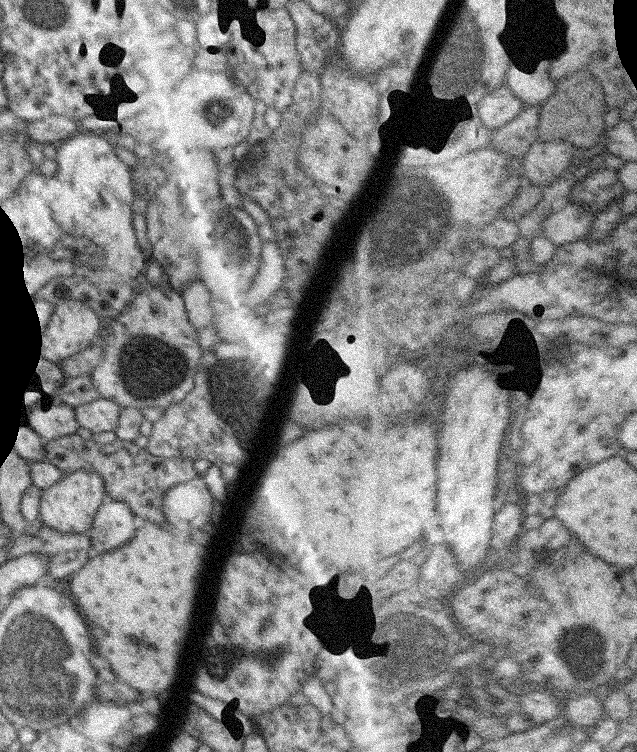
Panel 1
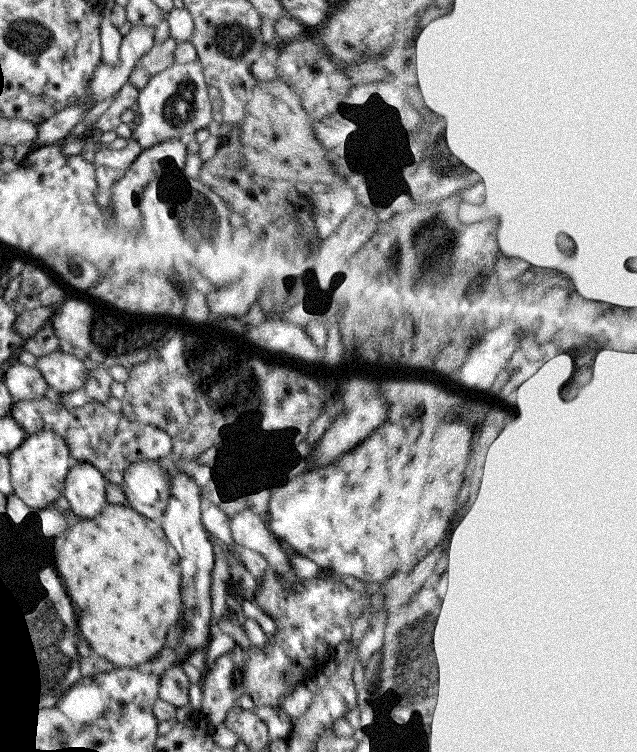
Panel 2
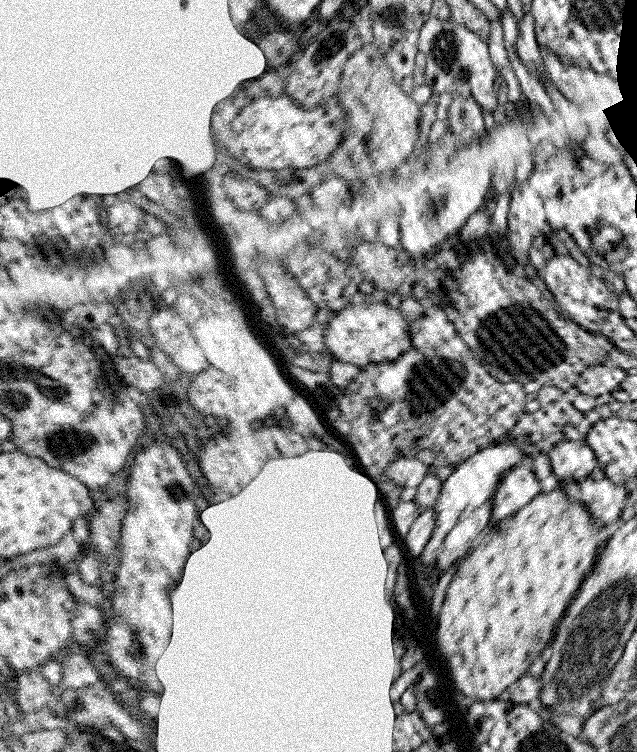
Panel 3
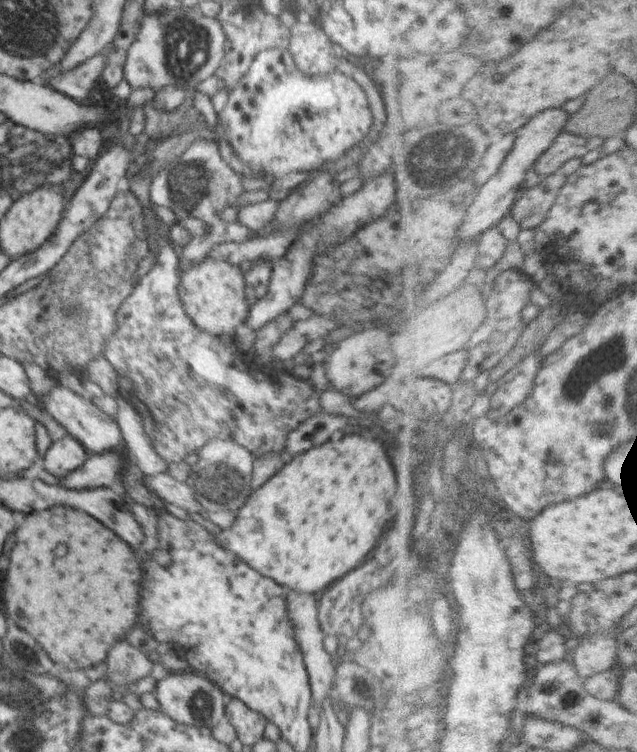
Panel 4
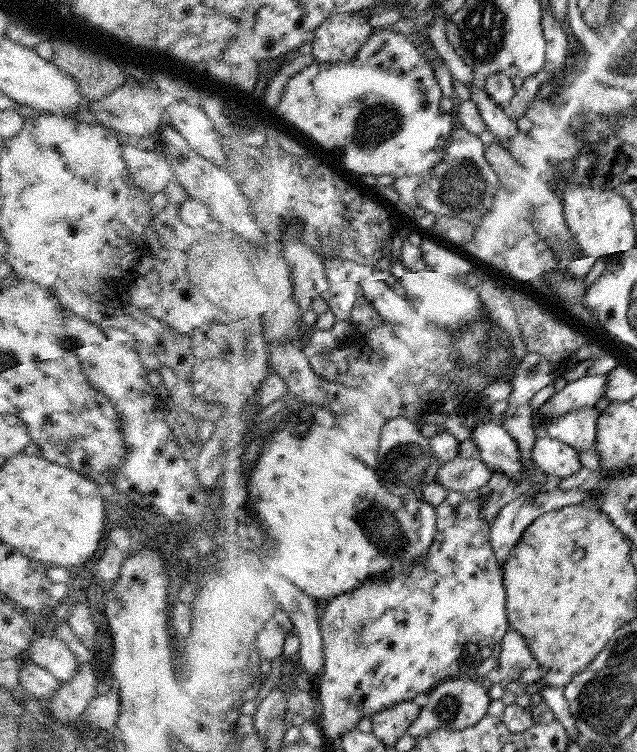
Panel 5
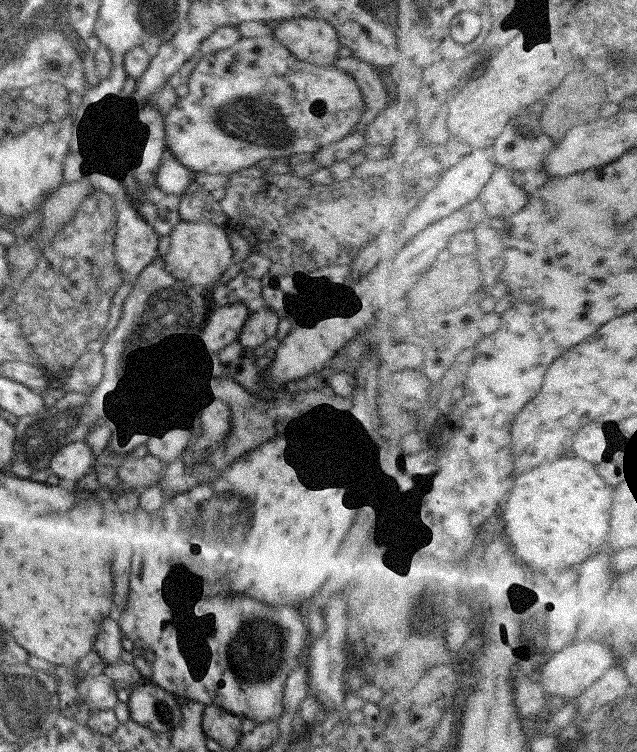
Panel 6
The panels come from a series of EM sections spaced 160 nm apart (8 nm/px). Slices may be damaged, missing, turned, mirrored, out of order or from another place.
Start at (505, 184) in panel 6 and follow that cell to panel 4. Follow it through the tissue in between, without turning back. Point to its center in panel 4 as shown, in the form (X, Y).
(532, 210)

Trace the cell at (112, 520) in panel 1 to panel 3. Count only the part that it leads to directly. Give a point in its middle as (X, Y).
(572, 461)

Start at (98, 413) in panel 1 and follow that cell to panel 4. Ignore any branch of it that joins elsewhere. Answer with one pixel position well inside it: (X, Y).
(8, 375)

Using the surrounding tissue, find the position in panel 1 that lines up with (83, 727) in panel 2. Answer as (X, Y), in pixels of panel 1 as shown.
(88, 743)

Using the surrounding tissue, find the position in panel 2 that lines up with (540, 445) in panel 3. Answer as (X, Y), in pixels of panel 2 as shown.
(112, 451)

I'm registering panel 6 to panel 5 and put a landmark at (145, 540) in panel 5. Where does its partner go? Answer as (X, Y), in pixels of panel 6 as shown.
(474, 545)

